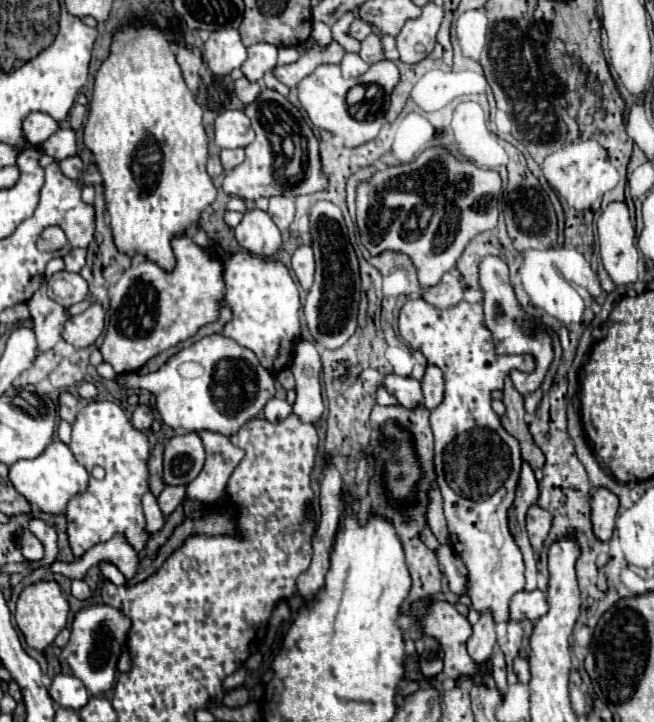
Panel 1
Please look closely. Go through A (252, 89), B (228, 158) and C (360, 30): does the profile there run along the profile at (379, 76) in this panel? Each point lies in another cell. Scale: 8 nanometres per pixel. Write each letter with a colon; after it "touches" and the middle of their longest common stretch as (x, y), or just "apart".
A: apart
B: apart
C: apart

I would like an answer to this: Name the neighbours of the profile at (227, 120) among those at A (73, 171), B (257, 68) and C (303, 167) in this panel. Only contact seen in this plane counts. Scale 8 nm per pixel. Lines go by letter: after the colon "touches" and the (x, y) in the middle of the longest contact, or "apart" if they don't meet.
A: apart
B: apart
C: touches (251, 127)

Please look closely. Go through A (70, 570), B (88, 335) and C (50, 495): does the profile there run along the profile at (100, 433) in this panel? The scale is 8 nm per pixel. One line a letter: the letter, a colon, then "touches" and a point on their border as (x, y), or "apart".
A: touches (96, 543)
B: apart
C: touches (84, 468)

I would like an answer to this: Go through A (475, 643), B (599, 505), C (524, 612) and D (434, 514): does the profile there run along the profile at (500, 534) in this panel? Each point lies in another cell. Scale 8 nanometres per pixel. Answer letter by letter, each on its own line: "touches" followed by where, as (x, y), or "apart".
A: touches (490, 614)
B: apart
C: touches (509, 601)
D: touches (443, 512)

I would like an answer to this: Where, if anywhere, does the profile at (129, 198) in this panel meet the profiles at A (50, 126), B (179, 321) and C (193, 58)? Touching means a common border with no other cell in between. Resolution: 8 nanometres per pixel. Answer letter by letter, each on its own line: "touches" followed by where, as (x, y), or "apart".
A: apart
B: touches (173, 253)
C: touches (182, 73)

